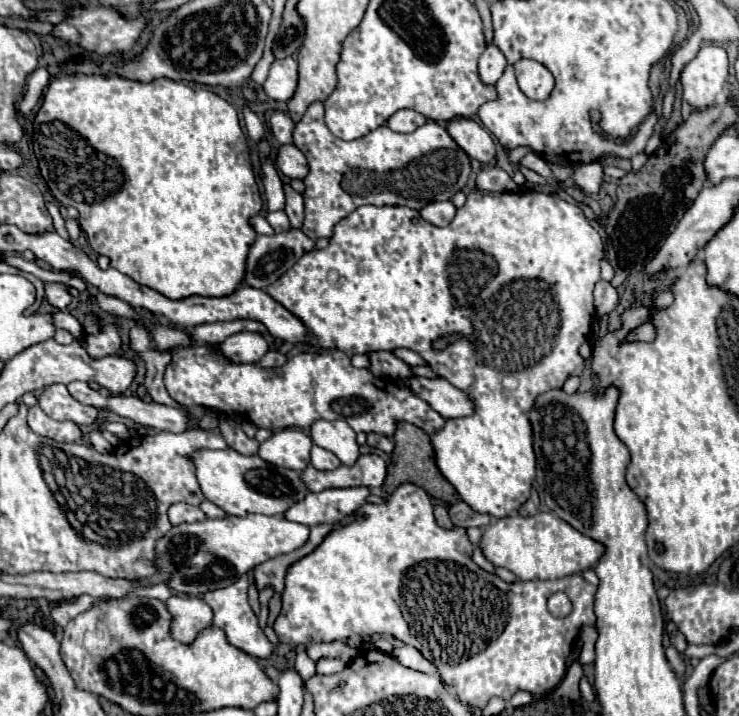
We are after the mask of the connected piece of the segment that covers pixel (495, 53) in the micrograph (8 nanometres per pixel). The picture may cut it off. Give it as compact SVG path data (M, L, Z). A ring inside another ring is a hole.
M489 44L479 58L479 78L483 80L483 84L493 86L499 80L499 76L503 74L505 66L507 66L507 62L505 62L505 56L501 54L501 50L497 46Z

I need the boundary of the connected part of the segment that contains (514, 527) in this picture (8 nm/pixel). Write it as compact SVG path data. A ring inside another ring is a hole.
M553 512L535 516L505 516L489 524L483 534L483 554L495 564L509 568L519 580L557 580L593 568L603 556L603 544L583 536Z

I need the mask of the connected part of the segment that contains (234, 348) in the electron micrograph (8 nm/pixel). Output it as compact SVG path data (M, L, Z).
M237 332L221 342L221 352L233 362L259 362L267 350L267 340L257 332Z

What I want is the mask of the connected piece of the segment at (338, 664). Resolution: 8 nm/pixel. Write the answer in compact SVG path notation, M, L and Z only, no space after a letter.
M321 658L317 662L317 674L337 674L345 668L345 664L341 660L335 658Z

